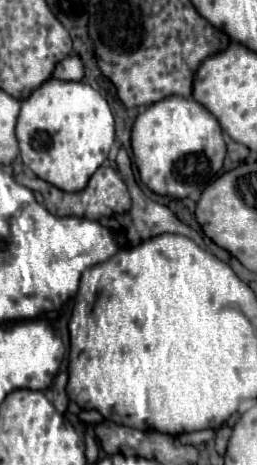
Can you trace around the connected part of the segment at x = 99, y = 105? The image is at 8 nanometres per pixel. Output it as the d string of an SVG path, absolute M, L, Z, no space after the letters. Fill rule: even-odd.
M51 77L23 101L17 119L17 141L23 163L37 177L63 191L81 191L107 159L115 141L113 113L91 85Z

